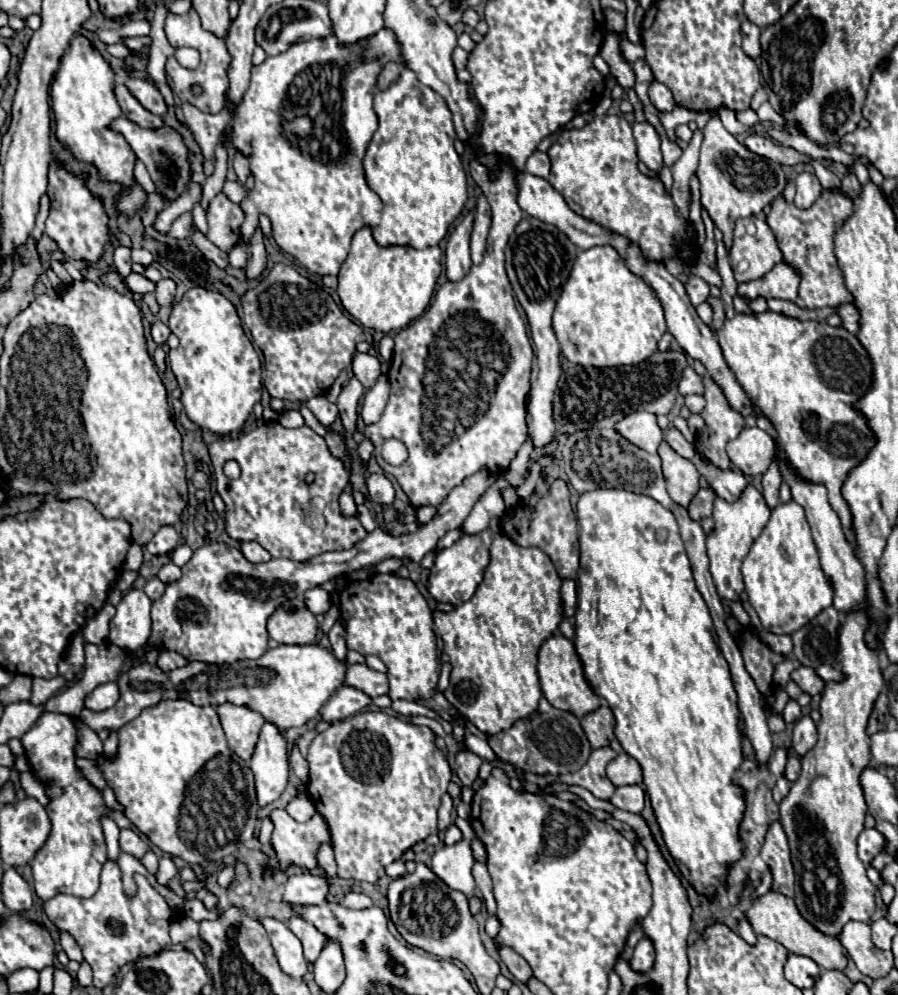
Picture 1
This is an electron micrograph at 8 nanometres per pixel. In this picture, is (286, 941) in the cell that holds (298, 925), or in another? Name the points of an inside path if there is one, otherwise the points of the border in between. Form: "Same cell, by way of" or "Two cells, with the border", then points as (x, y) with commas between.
Two cells, with the border (287, 924), (287, 927), (289, 927), (289, 929), (299, 938), (299, 941), (301, 941), (305, 959), (309, 962), (310, 965)

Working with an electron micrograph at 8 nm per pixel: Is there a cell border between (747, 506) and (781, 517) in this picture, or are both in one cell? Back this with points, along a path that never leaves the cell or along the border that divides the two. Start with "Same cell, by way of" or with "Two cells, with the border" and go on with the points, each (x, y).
Two cells, with the border (744, 589), (743, 559), (749, 554), (755, 539), (757, 539), (765, 525), (769, 522), (772, 510)

